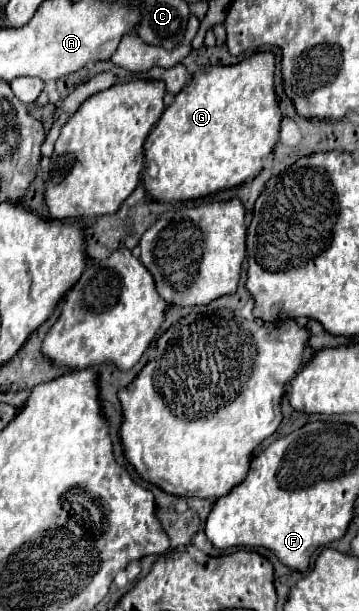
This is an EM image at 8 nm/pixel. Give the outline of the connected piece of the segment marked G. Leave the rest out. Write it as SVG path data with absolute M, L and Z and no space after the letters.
M254 53L246 59L242 59L236 65L206 65L202 69L198 69L192 77L192 81L174 97L172 105L166 107L166 111L162 113L162 117L158 119L158 123L154 125L154 129L150 131L146 143L144 143L144 171L142 171L142 185L148 193L148 199L152 201L164 201L164 203L174 203L174 201L192 201L198 197L208 197L214 195L218 191L224 189L232 189L238 187L240 183L256 177L262 171L262 161L272 153L276 141L278 141L278 129L280 129L280 121L282 121L282 113L278 109L278 99L274 93L274 67L276 67L276 59L272 53Z

